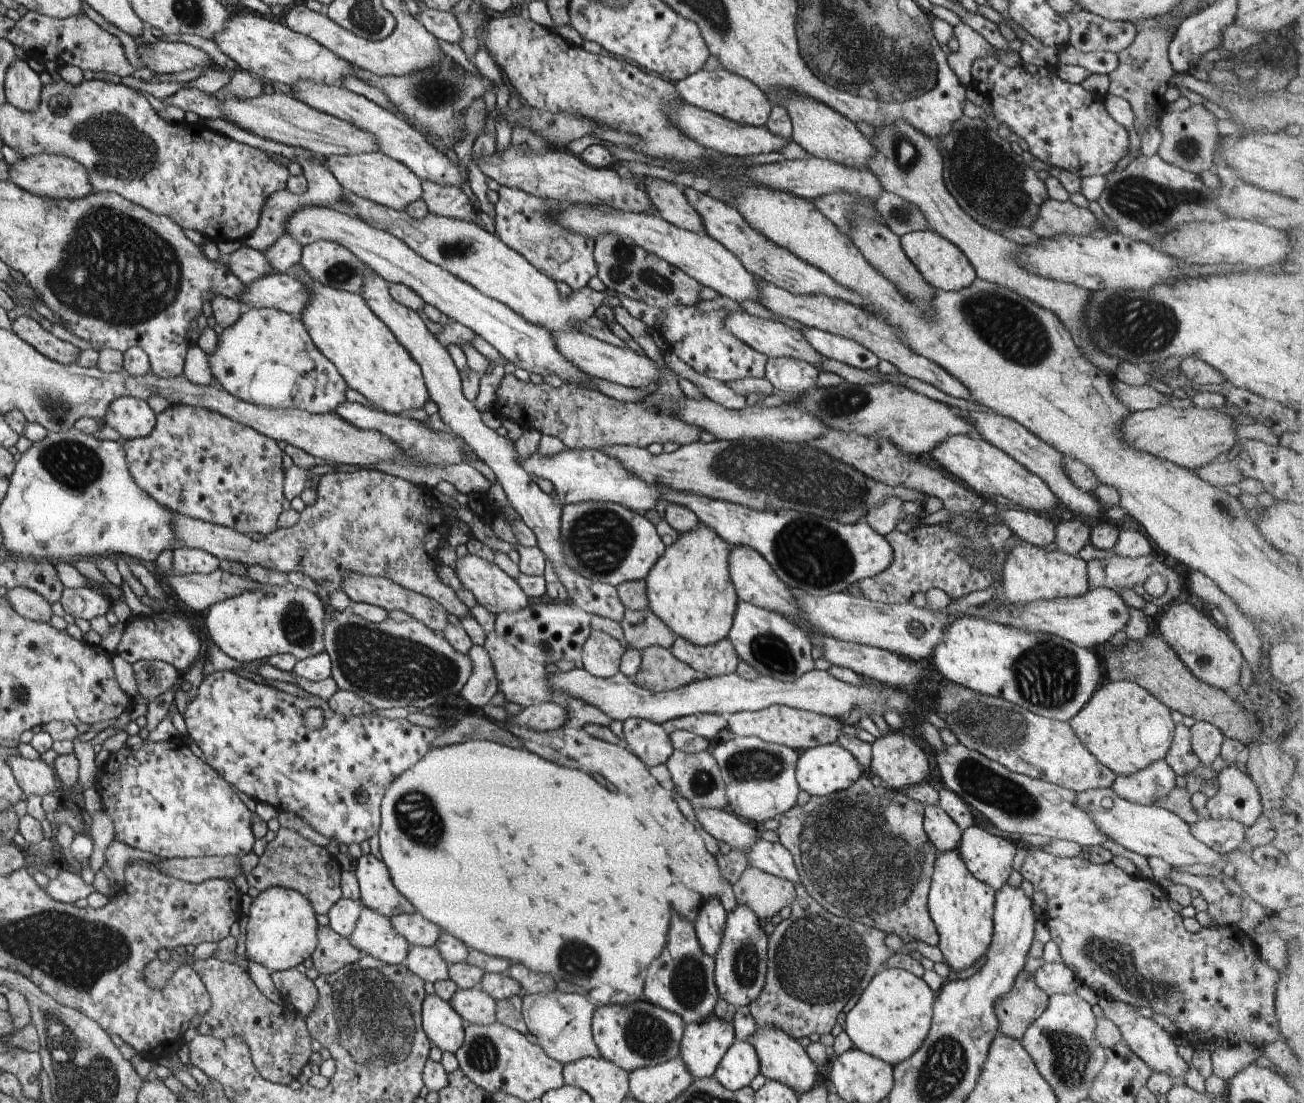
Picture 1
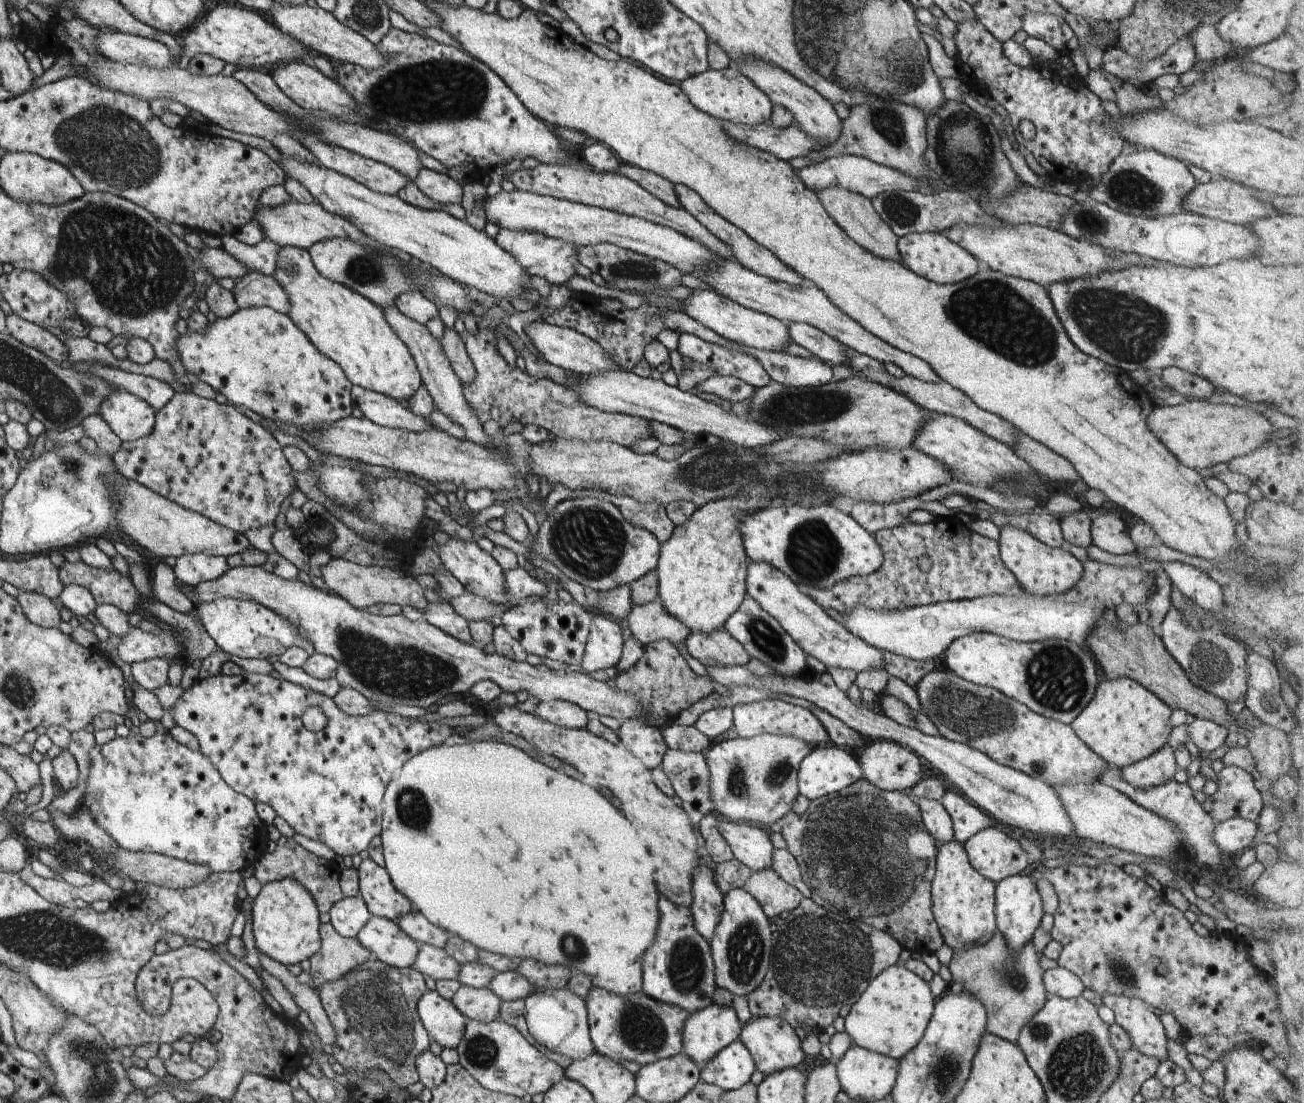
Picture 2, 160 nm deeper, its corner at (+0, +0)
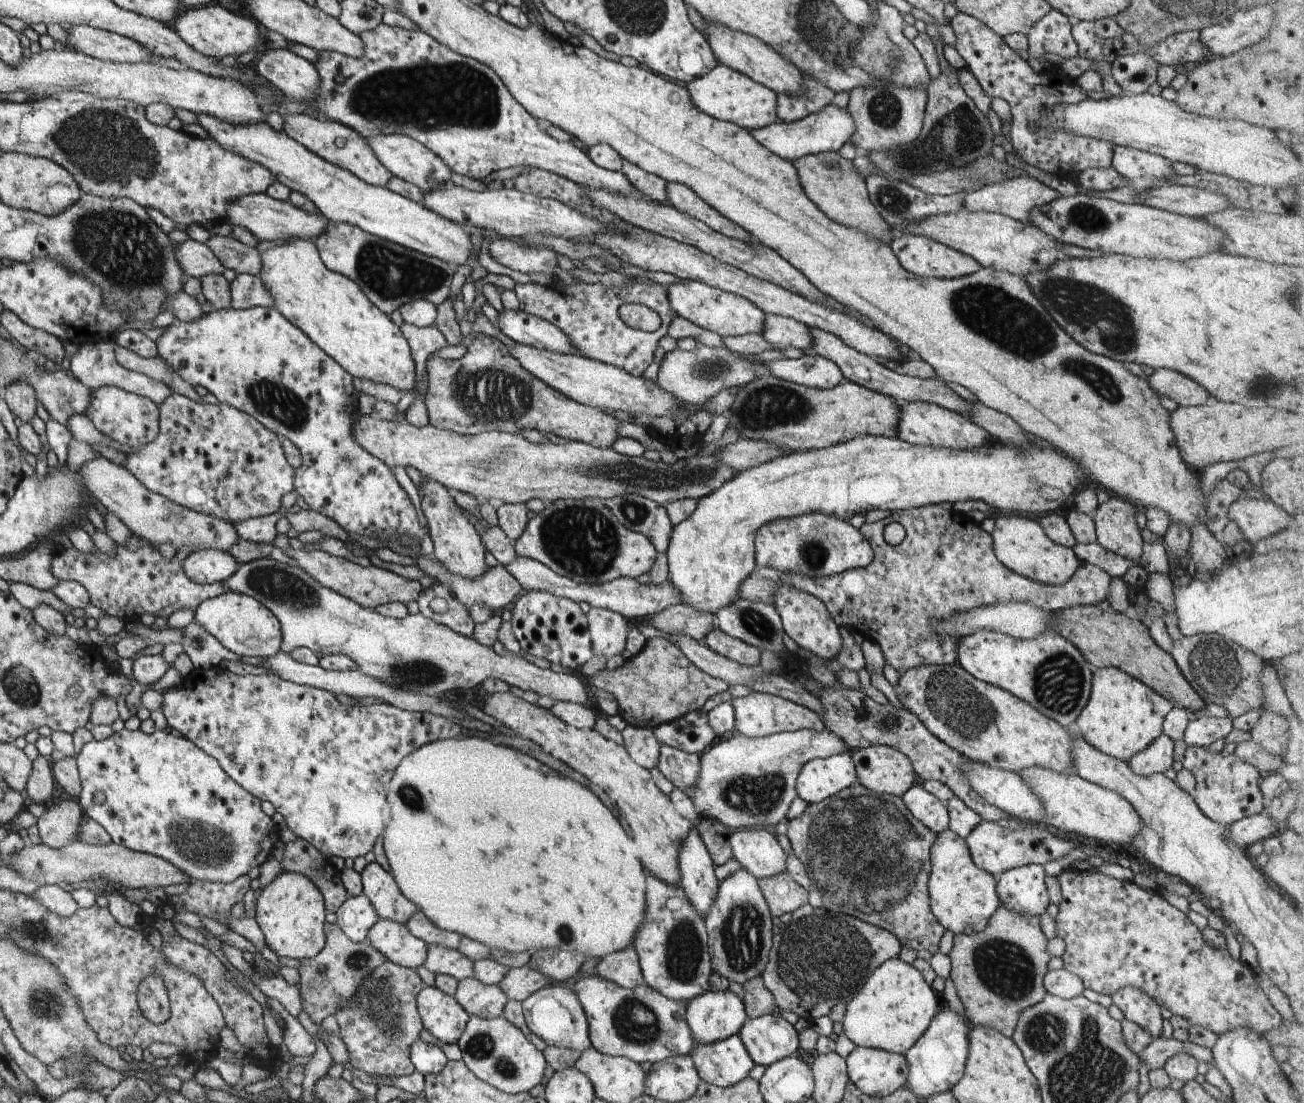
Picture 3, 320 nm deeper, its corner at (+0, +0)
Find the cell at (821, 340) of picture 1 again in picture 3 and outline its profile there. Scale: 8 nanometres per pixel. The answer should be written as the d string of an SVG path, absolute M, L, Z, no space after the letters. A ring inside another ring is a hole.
M765 314L761 335L768 344L780 351L788 347L804 350L813 346L809 327L792 317Z

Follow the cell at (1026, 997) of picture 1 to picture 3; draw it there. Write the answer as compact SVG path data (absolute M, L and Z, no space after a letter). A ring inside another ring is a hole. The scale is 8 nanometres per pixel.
M1000 905L988 919L986 928L953 938L951 979L972 1025L990 1026L1012 1038L1018 1018L1026 1008L1040 1002L1047 993L1043 978L1049 971L1049 939L1043 933L1041 916L1019 913Z

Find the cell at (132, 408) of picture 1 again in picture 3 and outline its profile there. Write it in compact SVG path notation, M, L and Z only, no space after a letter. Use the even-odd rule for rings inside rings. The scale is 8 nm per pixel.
M104 386L92 391L92 402L85 414L102 434L120 444L139 448L158 437L160 430L160 407L150 398L132 394L114 386Z

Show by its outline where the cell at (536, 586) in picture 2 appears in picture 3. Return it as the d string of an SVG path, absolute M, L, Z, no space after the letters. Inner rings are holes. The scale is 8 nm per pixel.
M421 555L417 560L417 566L432 578L436 578L444 586L448 587L453 595L469 609L475 604L485 604L492 612L501 612L509 602L514 602L516 596L520 594L522 585L516 580L510 571L500 563L493 567L488 567L479 577L465 577L452 572L443 562L435 556Z

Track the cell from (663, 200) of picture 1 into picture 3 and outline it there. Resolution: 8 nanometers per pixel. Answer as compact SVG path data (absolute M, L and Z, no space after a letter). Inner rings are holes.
M623 160L622 174L628 178L628 182L646 195L650 200L658 203L667 202L667 180L654 173L646 172L638 165Z

